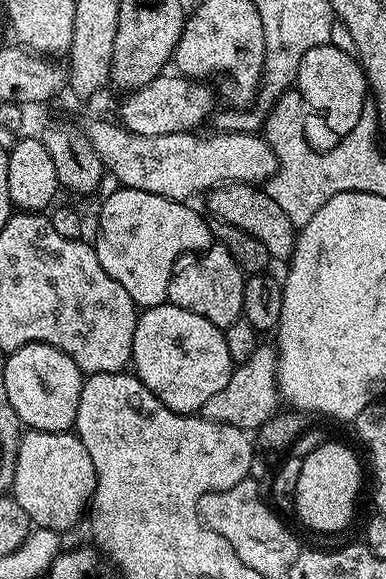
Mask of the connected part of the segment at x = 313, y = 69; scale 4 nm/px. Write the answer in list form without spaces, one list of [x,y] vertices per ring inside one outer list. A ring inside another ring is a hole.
[[[336,42],[314,46],[298,66],[295,87],[302,94],[305,105],[324,119],[324,124],[337,137],[350,134],[362,118],[362,110],[369,103],[370,89],[359,60],[347,47],[339,48]],[[348,51],[348,52],[347,52]]]

